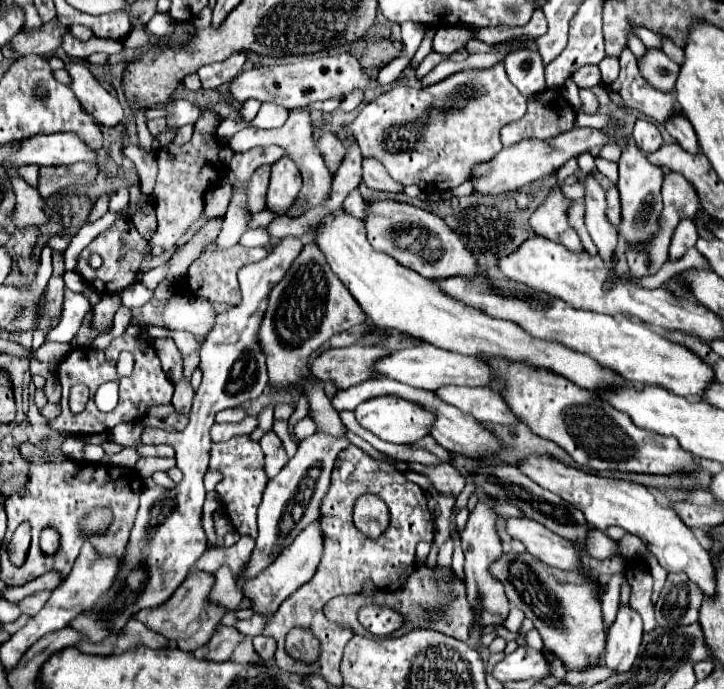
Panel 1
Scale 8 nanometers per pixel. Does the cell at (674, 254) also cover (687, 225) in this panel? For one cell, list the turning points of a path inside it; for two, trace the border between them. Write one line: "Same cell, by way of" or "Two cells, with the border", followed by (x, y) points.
Same cell, by way of (679, 240)

